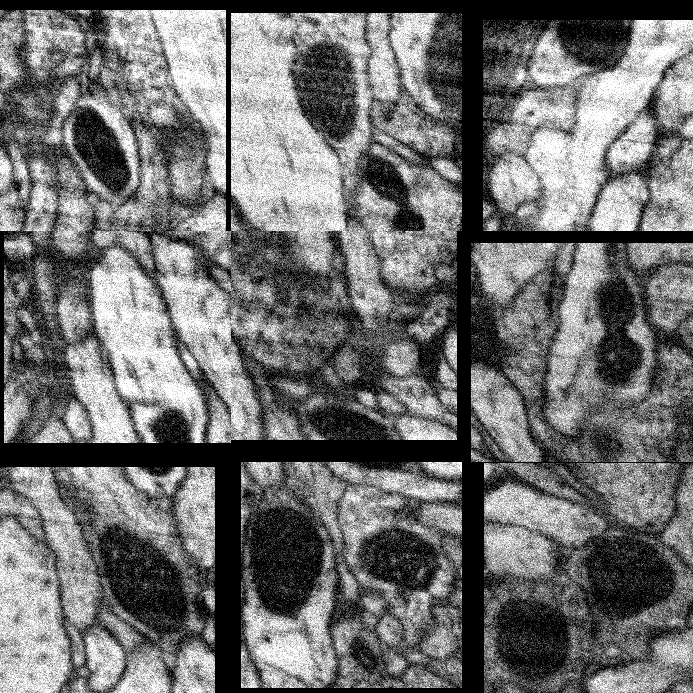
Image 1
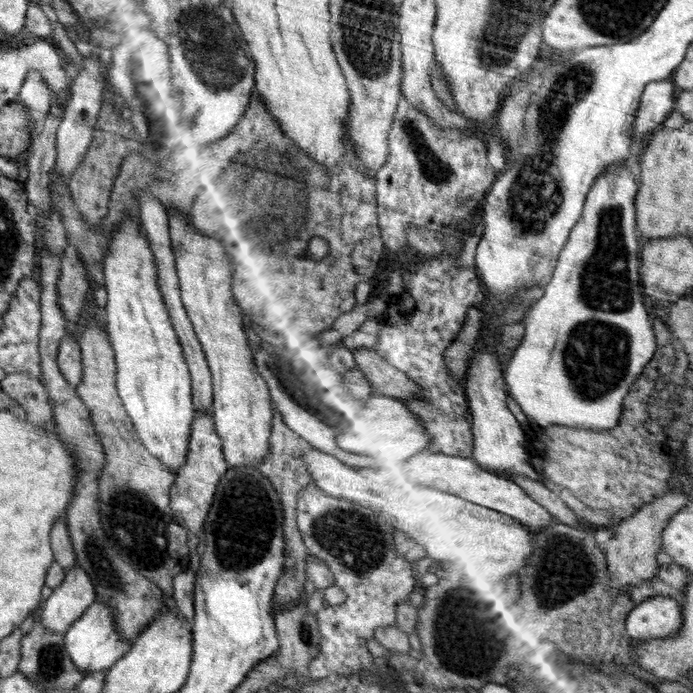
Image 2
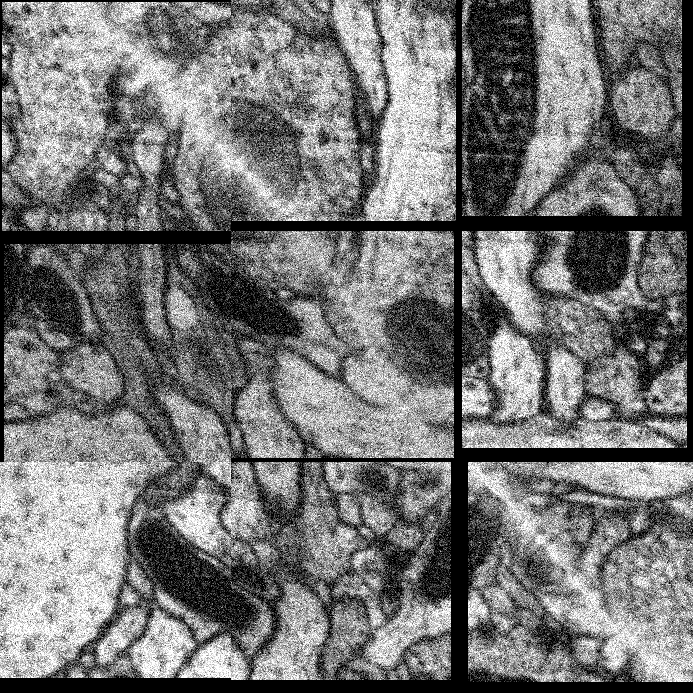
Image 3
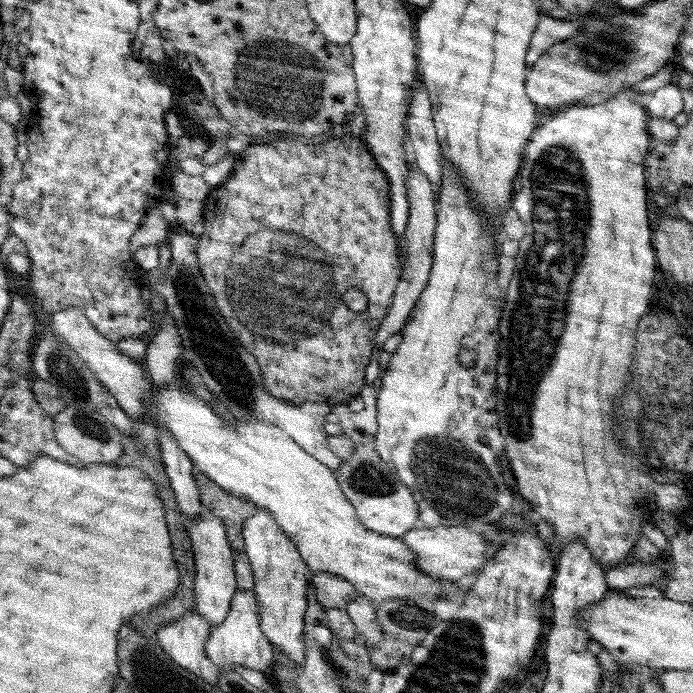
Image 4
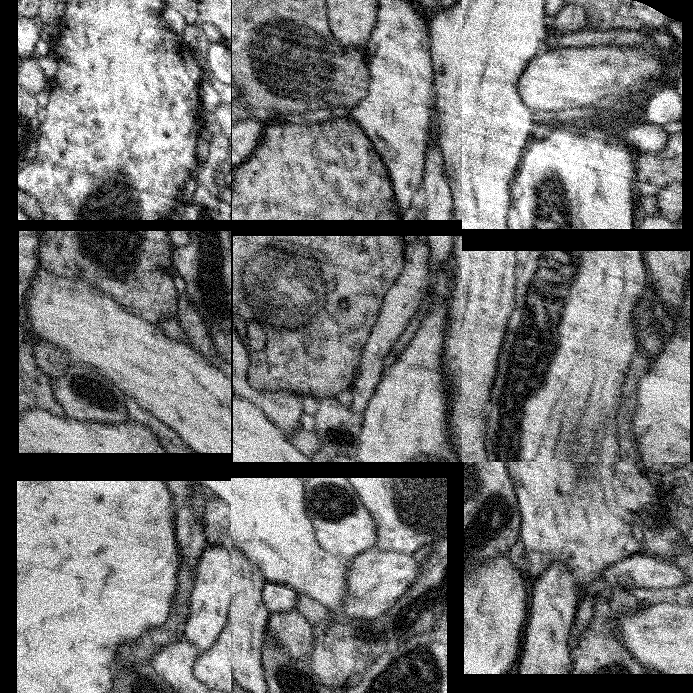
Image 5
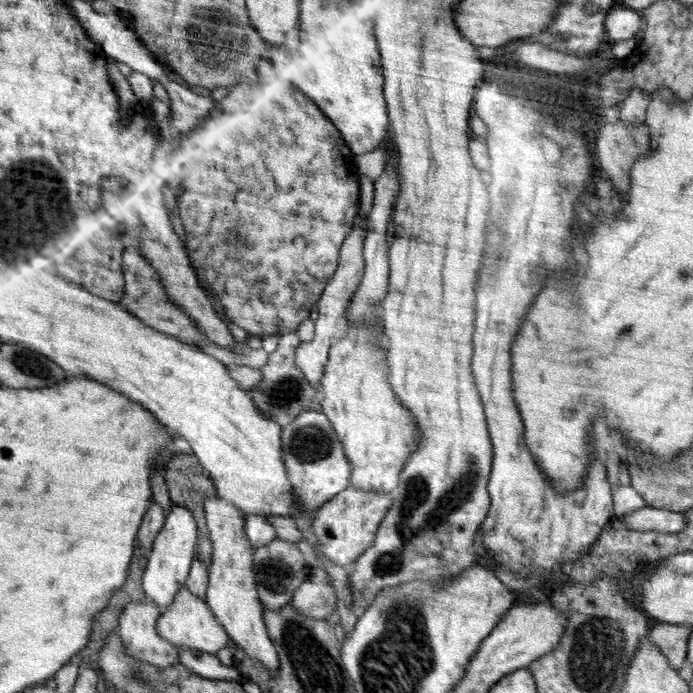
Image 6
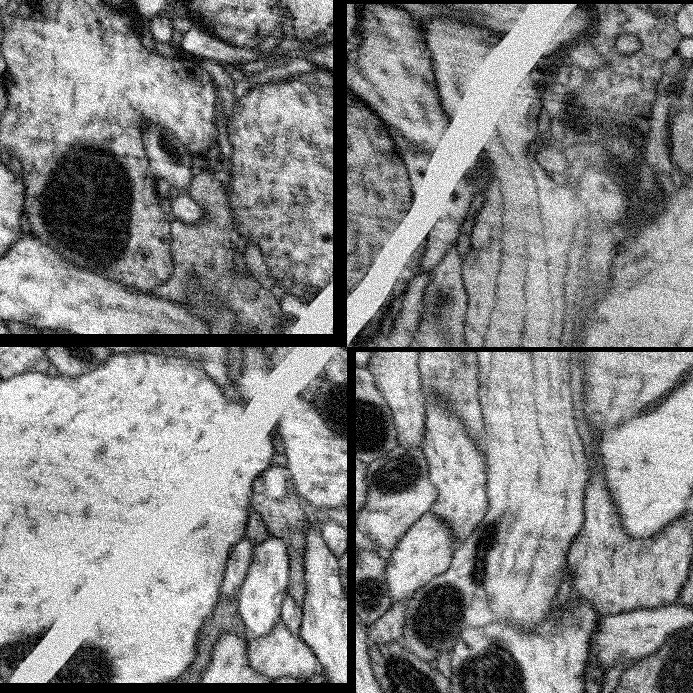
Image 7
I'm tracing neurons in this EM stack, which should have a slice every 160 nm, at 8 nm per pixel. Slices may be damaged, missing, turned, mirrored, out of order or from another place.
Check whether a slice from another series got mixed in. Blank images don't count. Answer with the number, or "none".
none

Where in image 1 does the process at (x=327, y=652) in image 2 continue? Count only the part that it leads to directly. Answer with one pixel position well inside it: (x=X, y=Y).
(x=384, y=549)

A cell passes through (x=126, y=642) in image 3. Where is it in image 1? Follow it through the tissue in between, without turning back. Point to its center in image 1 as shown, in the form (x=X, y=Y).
(x=105, y=660)

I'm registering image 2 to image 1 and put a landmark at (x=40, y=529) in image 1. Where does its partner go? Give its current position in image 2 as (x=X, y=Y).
(x=34, y=442)

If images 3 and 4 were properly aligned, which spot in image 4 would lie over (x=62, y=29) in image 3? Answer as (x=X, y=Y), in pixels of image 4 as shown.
(x=99, y=108)

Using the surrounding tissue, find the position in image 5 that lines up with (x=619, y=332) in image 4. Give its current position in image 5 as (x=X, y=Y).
(x=609, y=369)

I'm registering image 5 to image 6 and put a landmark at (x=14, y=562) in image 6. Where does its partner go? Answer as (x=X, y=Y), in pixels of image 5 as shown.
(x=54, y=611)

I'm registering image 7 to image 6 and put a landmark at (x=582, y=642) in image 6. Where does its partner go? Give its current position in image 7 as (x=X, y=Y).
(x=671, y=648)

